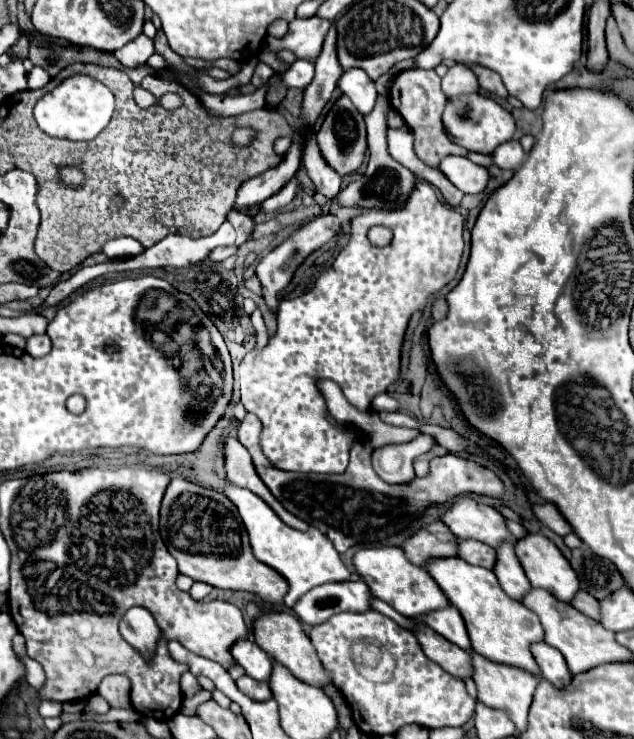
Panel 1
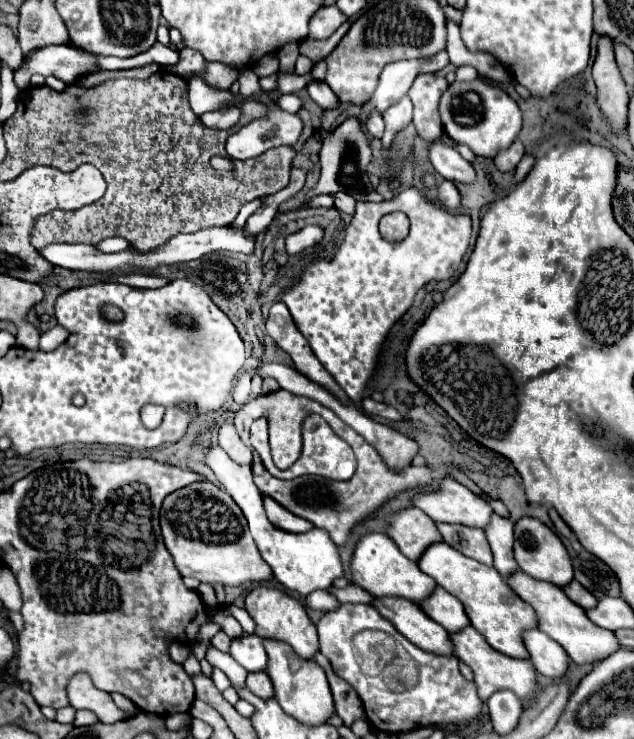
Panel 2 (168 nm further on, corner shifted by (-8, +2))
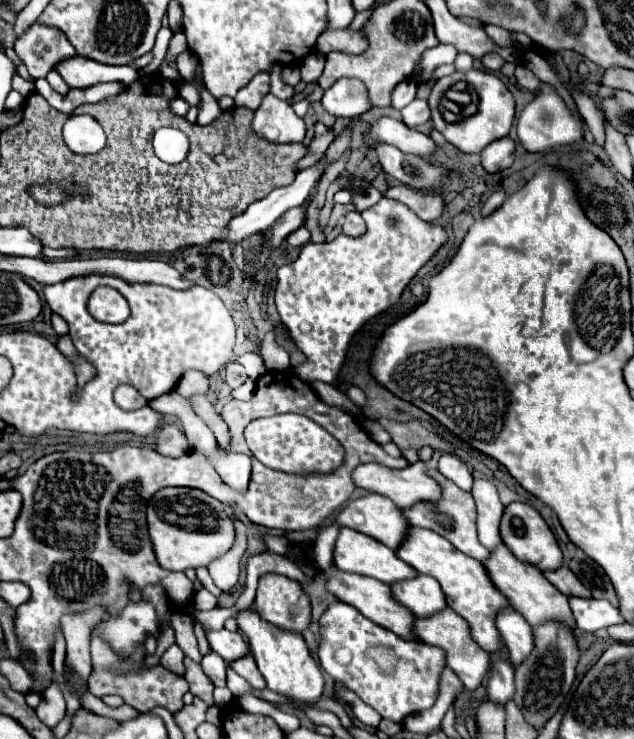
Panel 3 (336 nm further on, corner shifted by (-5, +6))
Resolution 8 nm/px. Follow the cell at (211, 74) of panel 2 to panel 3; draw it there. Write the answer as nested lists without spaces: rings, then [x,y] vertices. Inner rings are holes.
[[[197,76],[197,80],[193,80],[193,82],[181,82],[181,84],[179,84],[179,96],[185,98],[191,106],[197,106],[197,104],[199,104],[201,90],[203,90],[203,84],[201,84],[201,78],[199,78],[199,76]]]

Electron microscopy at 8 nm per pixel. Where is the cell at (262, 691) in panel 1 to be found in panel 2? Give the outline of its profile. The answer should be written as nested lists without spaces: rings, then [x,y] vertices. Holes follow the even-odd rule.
[[[252,672],[252,674],[248,674],[246,686],[248,686],[250,692],[254,692],[256,696],[260,696],[264,700],[274,696],[274,688],[272,688],[272,682],[270,682],[266,672]]]

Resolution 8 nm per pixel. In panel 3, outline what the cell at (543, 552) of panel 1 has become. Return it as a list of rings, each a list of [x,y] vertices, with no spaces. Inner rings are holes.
[[[513,502],[505,508],[505,516],[501,520],[501,538],[505,540],[505,546],[515,554],[517,560],[521,560],[525,564],[533,564],[541,572],[551,572],[555,568],[561,568],[561,564],[563,564],[563,554],[561,554],[561,548],[559,548],[553,532],[549,530],[549,526],[541,518],[541,514],[535,508],[531,508],[529,504]]]

